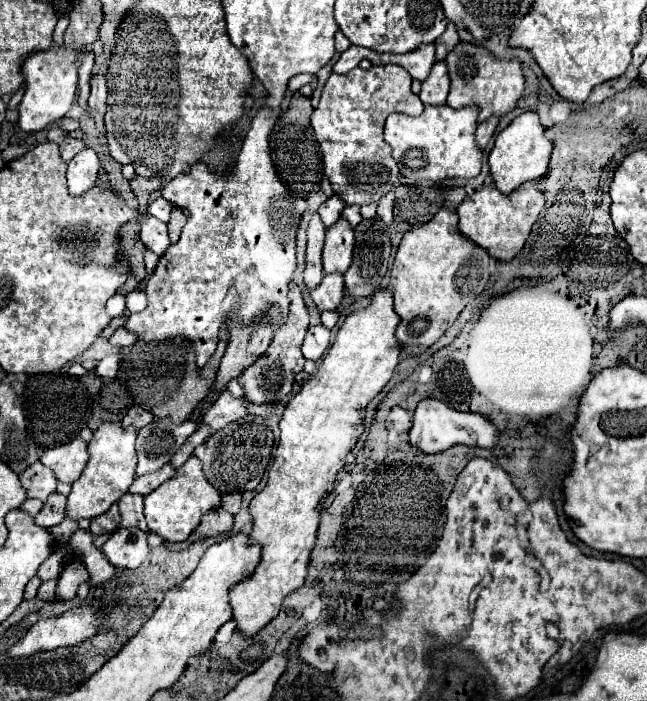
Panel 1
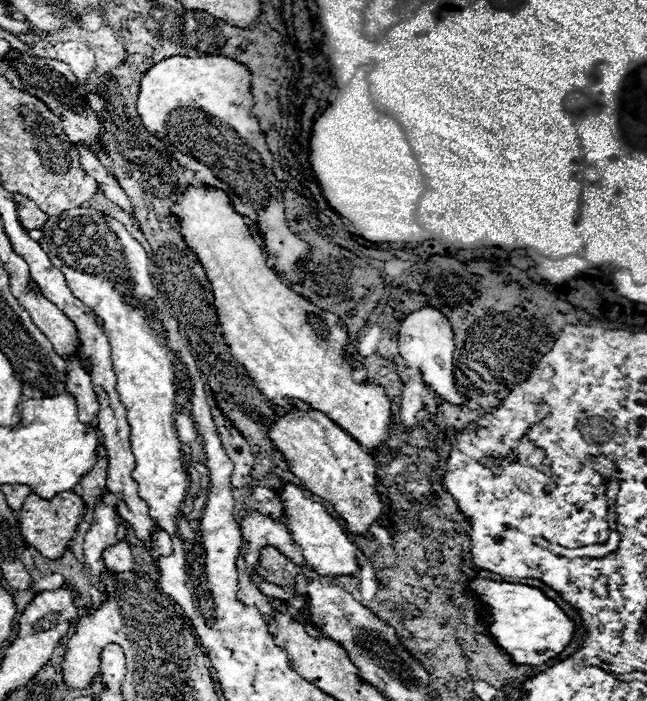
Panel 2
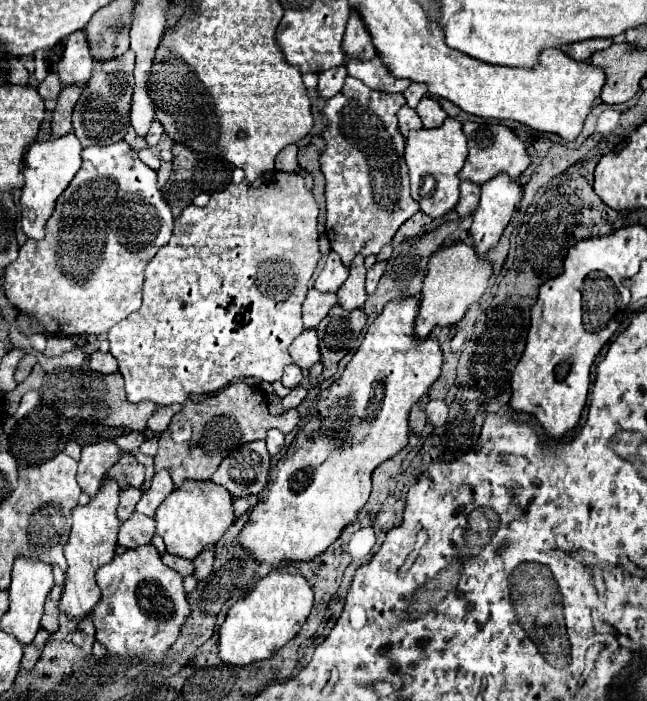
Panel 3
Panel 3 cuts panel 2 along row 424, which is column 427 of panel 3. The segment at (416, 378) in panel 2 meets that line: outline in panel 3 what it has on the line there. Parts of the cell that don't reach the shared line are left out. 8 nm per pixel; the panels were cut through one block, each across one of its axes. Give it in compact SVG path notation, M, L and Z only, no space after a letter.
M430 400L426 406L426 414L434 426L442 426L448 418L448 406L444 400Z

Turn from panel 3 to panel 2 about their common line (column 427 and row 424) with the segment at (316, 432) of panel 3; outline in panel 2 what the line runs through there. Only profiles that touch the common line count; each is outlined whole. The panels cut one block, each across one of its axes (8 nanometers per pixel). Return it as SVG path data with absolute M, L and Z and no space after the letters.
M190 186L172 210L180 216L184 240L188 240L188 246L194 248L198 260L208 272L208 280L212 280L212 290L216 292L216 312L224 330L224 342L232 348L232 354L236 354L236 360L240 360L240 364L248 370L268 402L284 410L292 410L296 404L290 400L300 400L312 410L324 412L332 422L344 426L344 430L350 432L370 454L376 450L376 446L386 444L390 440L392 402L380 384L364 384L352 380L354 366L346 360L346 324L332 312L326 312L294 294L278 278L278 274L268 266L264 250L250 236L248 226L244 224L244 216L232 210L230 200L224 192L216 188L210 188L206 192L204 186Z

